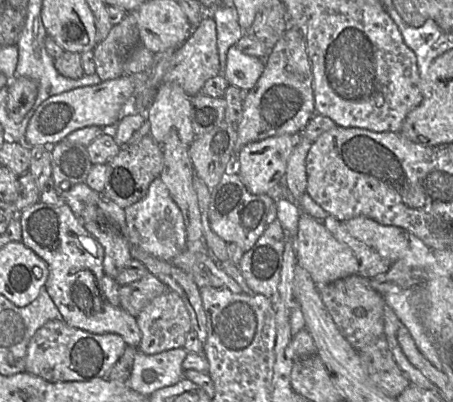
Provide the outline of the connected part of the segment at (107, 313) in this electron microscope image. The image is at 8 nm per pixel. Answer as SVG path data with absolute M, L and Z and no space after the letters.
M38 201L32 206L17 214L21 223L21 241L25 246L33 250L42 258L49 267L49 275L44 289L48 292L54 304L58 308L63 321L69 326L81 329L93 334L119 334L127 346L137 347L141 341L141 331L136 317L129 314L119 305L113 306L105 301L98 288L98 281L108 277L103 268L104 248L84 227L80 218L73 212L65 202L61 204L45 204Z

